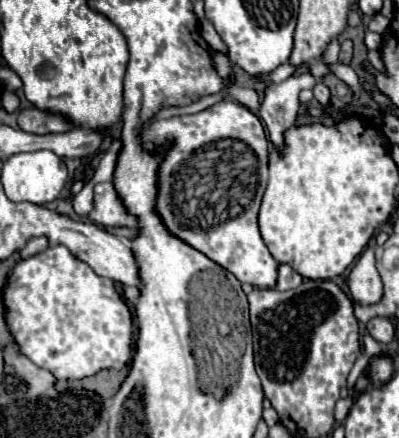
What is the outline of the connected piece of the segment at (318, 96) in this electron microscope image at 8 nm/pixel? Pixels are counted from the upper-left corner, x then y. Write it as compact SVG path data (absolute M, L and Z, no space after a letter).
M317 82L317 86L313 88L313 94L315 94L315 100L317 100L323 108L331 106L331 104L329 104L329 102L331 102L331 92L329 92L329 88L327 88L323 82Z

